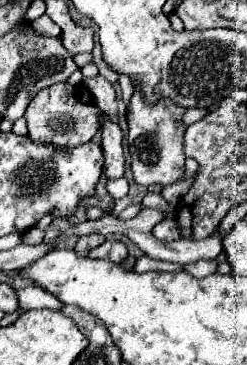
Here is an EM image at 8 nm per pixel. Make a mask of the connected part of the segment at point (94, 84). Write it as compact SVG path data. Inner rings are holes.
M96 76L96 78L88 80L86 86L88 86L90 94L94 96L96 106L102 108L102 110L106 110L106 112L110 112L112 120L118 122L118 118L116 118L116 92L110 86L110 82L106 82L102 76Z

